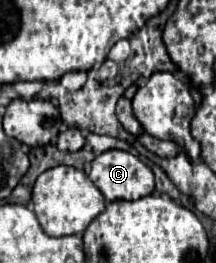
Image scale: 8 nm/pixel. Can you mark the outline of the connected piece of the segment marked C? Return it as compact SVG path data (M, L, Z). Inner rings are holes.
M118 149L98 155L88 177L106 201L140 199L154 193L152 171L138 157Z

